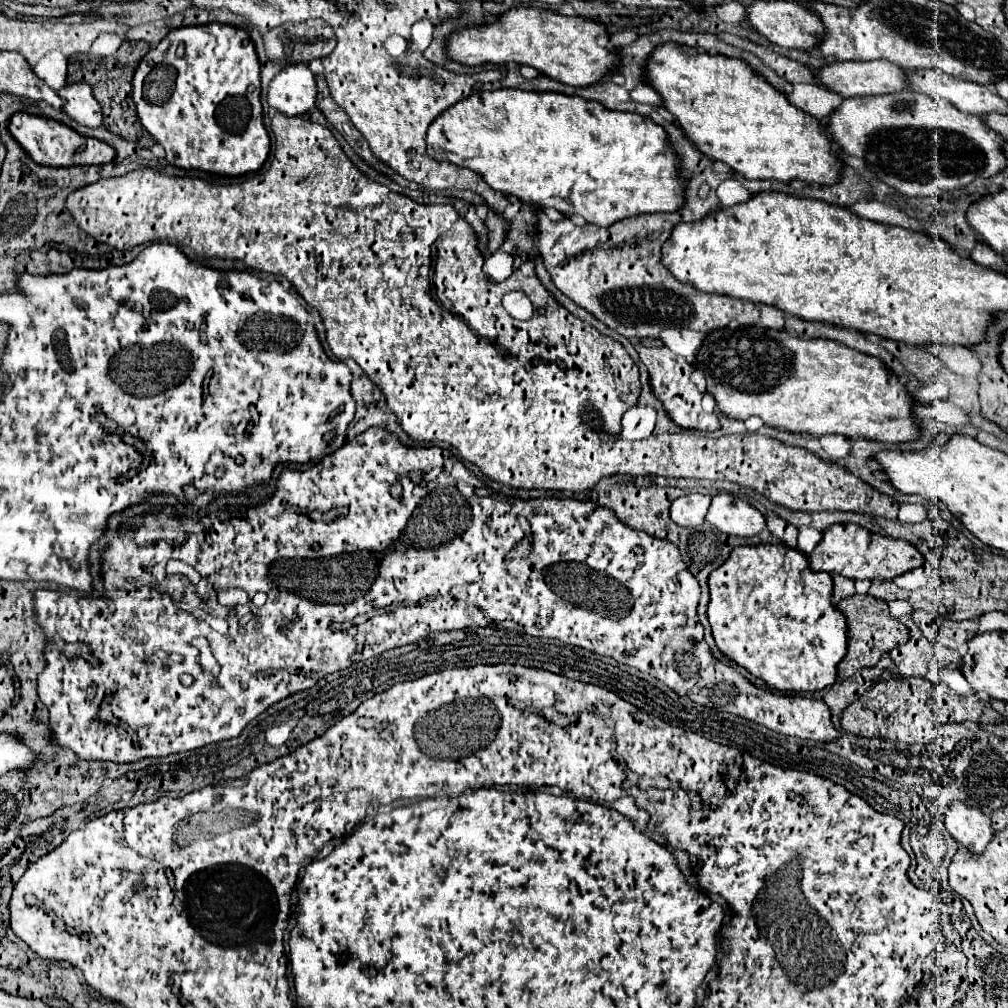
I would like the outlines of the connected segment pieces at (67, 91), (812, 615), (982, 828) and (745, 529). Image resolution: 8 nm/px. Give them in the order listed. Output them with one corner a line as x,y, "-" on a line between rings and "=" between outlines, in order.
85,82
67,84
59,90
59,96
65,100
63,110
83,126
97,128
103,122
103,112
99,102
93,96
93,90
=
781,544
737,546
729,554
729,560
725,560
725,564
721,564
721,568
717,568
717,572
713,572
713,576
709,576
709,594
711,596
709,596
709,604
707,604
707,618
709,618
709,624
711,624
711,630
713,630
713,636
715,636
719,650
723,654
727,654
731,660
735,660
739,666
749,670
753,676
759,676
761,680
765,680
769,686
773,686
777,690
793,690
793,692
823,690
837,680
837,664
843,660
843,656
847,652
845,650
845,646
847,646
845,644
847,642
847,620
831,602
831,594
833,594
831,574
829,572
815,572
807,562
807,554
803,554
795,548
781,548
=
961,800
949,802
949,808
945,812
945,822
951,836
961,846
969,848
975,854
983,852
993,838
989,816
983,814
979,808
971,808
963,804
=
727,492
713,496
707,512
707,522
731,536
757,536
765,528
763,514
747,500
735,500

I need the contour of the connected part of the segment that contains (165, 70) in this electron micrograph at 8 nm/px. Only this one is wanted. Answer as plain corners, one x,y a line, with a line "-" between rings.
227,24
175,28
159,42
159,46
145,54
135,70
131,94
143,128
165,148
169,164
225,176
243,176
257,172
263,166
271,142
263,126
259,68
255,44
249,34

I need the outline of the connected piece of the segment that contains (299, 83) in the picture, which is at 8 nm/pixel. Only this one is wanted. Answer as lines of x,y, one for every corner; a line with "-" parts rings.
293,64
283,68
269,84
269,106
287,116
309,112
315,106
315,96
315,74
307,64

